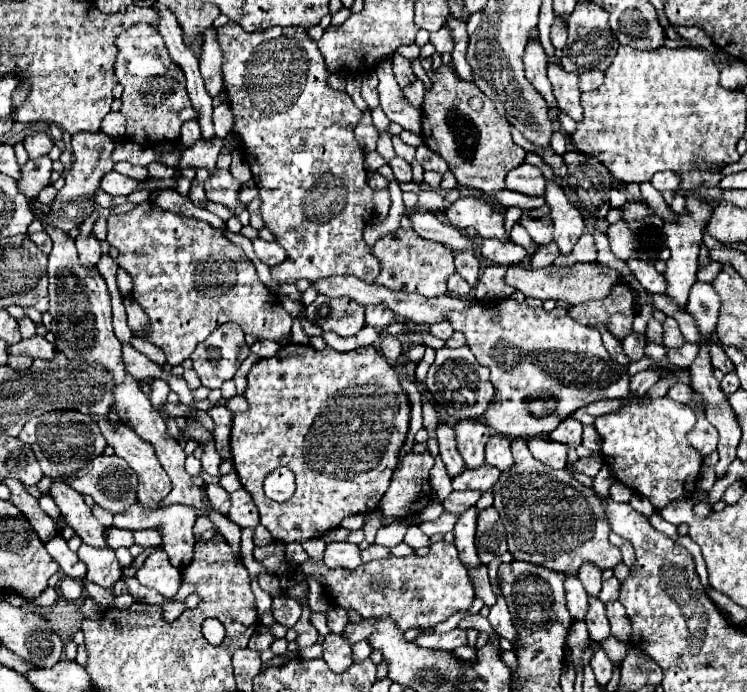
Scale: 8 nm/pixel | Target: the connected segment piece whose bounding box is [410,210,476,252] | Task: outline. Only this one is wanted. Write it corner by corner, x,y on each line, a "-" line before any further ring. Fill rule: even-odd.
412,210
410,212
410,220
412,220
412,228
418,232
418,236
428,238
428,240
436,240
442,242
446,246
450,246
454,252
464,252
464,250
476,250
476,244
470,236
466,236
464,232
460,232
458,228
440,222
434,212
428,210

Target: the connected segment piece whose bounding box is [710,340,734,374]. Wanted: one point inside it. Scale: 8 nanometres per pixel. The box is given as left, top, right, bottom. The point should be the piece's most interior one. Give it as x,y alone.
719,360

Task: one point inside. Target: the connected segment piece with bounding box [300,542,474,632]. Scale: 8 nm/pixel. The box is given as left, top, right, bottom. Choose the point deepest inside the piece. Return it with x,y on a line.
417,591

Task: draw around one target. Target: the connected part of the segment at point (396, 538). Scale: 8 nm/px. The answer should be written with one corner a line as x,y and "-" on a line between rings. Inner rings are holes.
398,518
398,520
394,520
392,524
382,526
382,528
378,530
378,534
376,534
376,544
382,544
382,546
388,546
388,548
394,548
396,544
400,544
400,542
404,540
406,528
408,528
406,518

